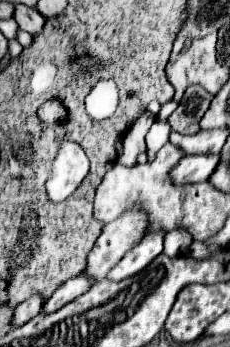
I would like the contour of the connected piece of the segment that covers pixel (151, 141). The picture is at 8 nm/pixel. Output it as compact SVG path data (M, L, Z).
M156 120L152 124L152 128L146 134L146 154L148 154L148 162L152 162L154 156L156 156L156 152L168 142L168 134L170 134L168 120Z

